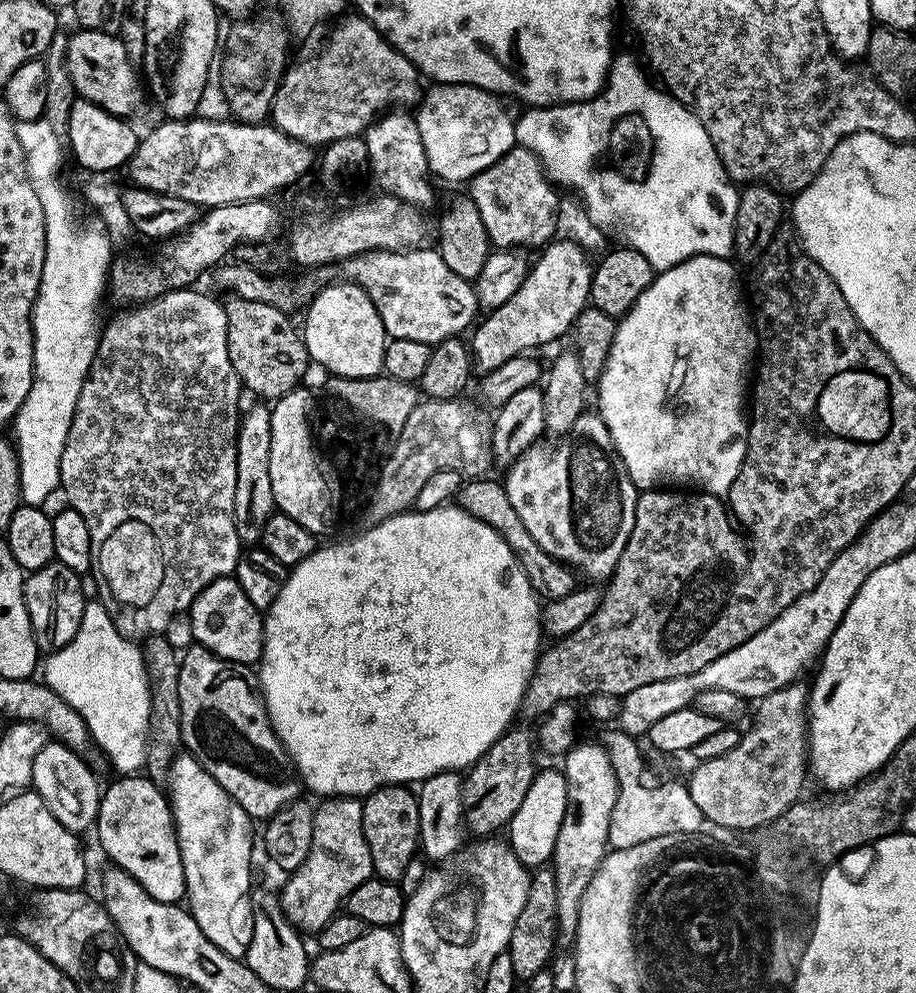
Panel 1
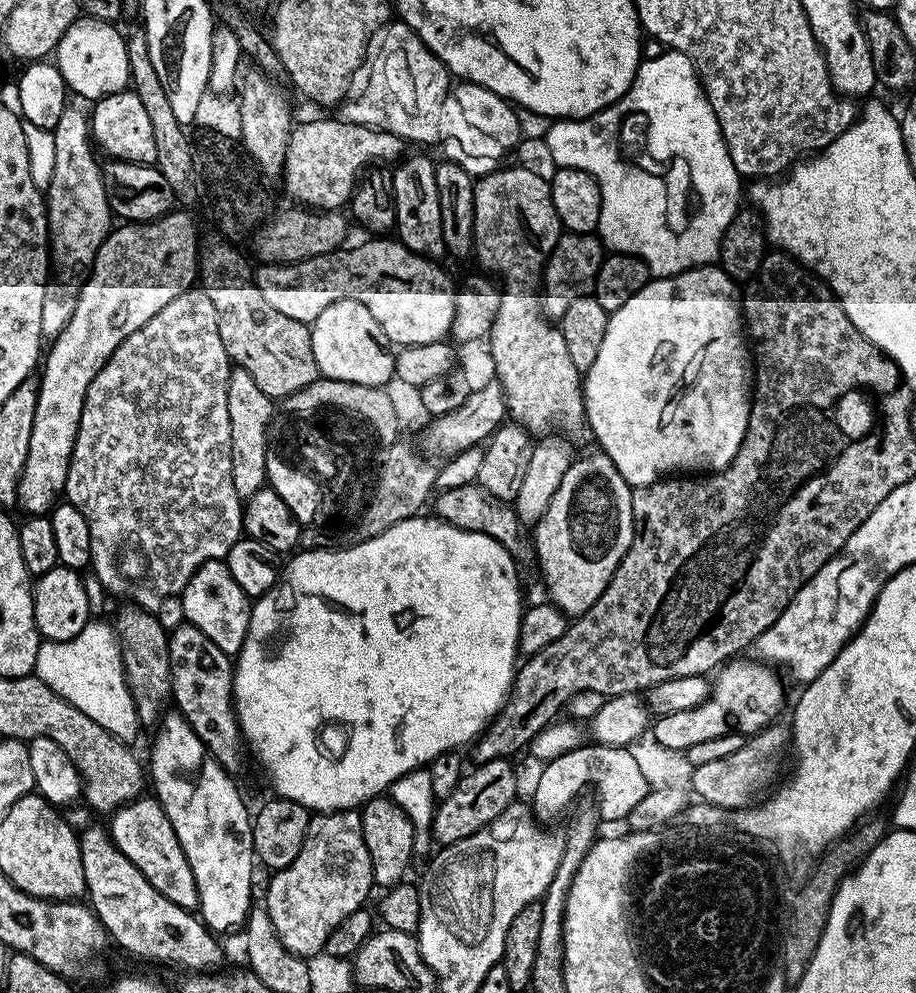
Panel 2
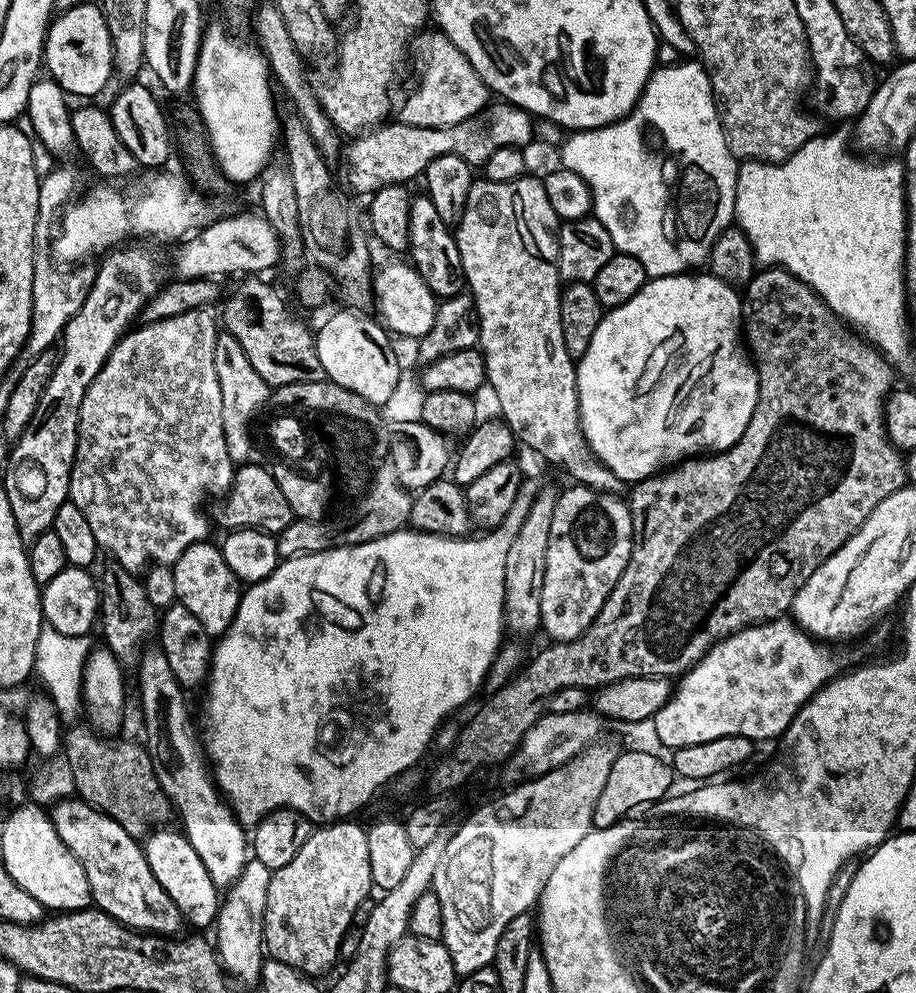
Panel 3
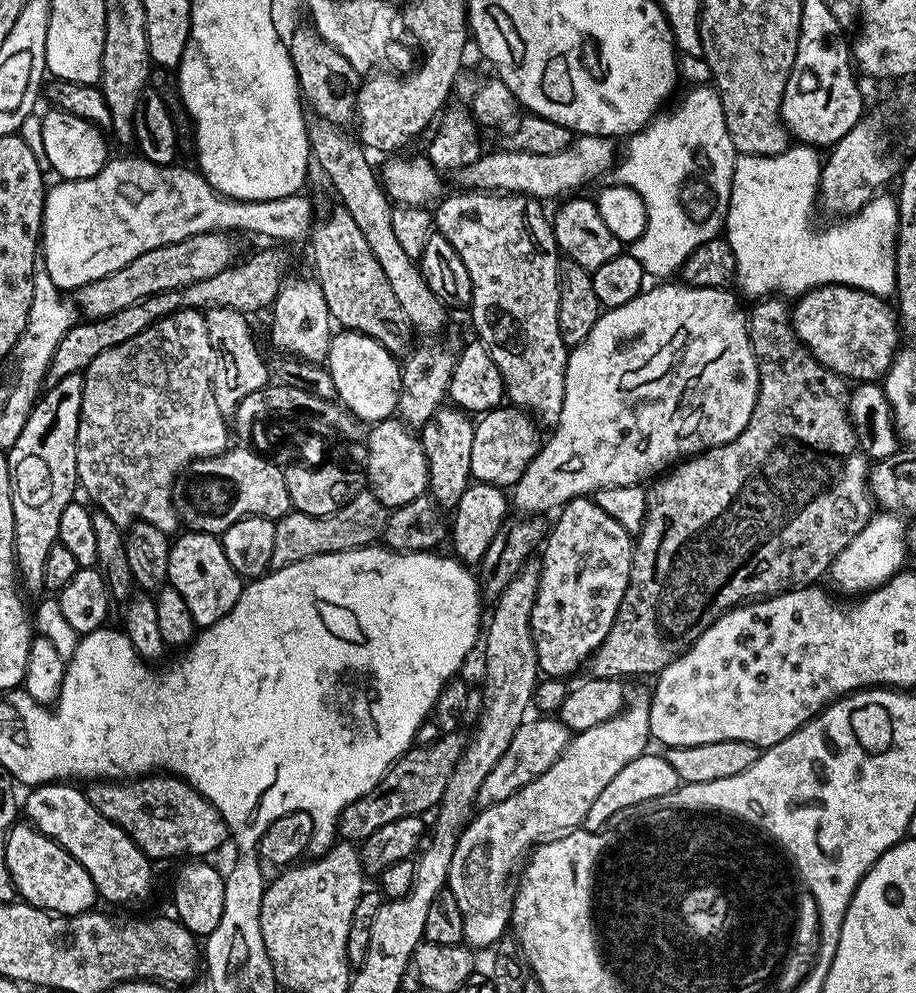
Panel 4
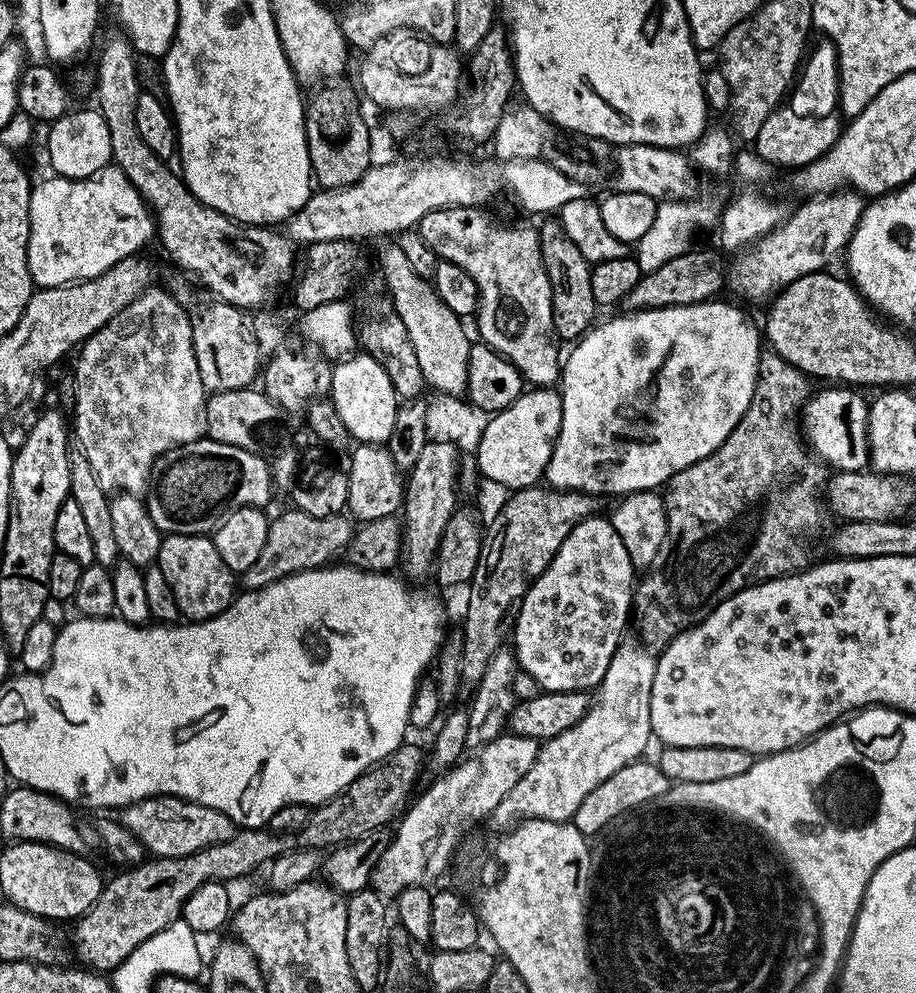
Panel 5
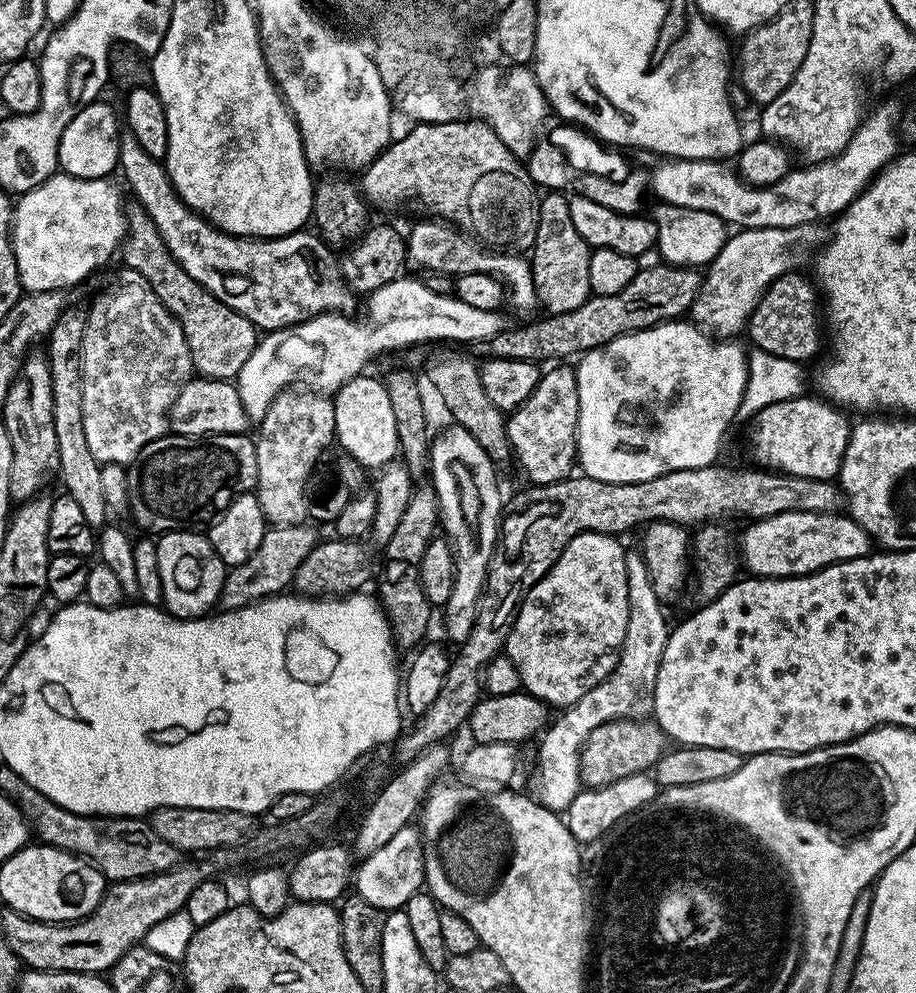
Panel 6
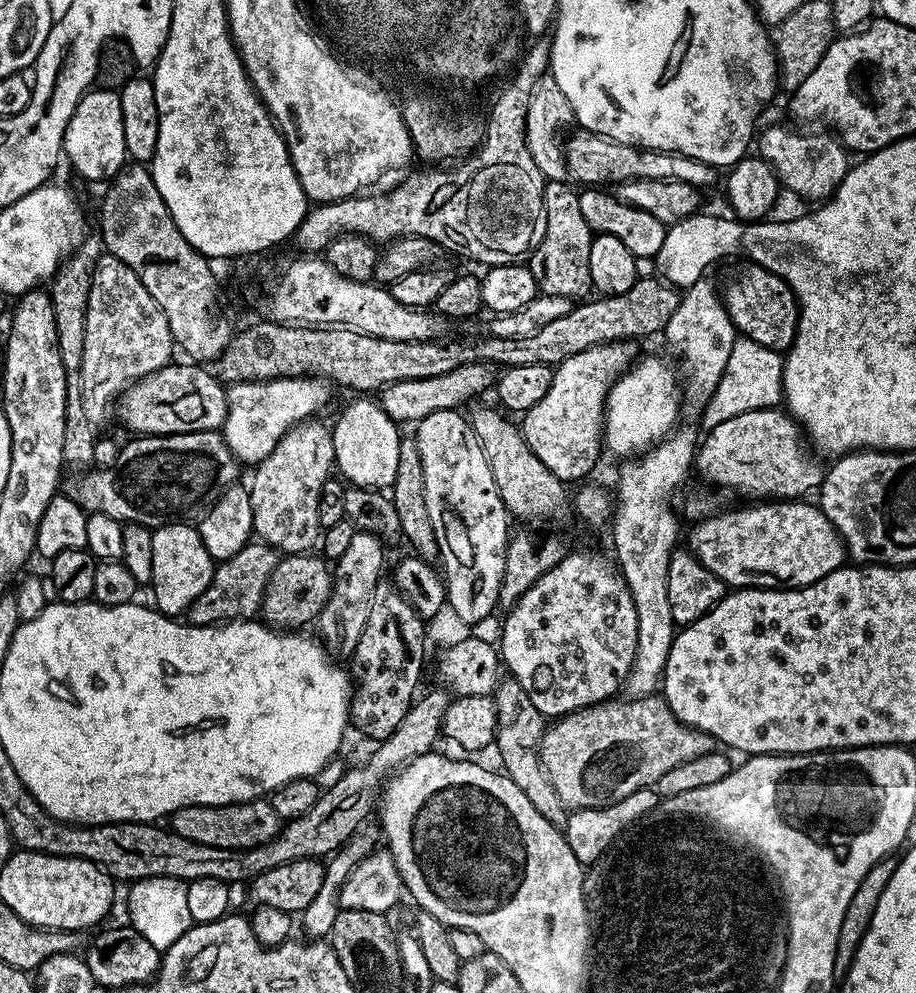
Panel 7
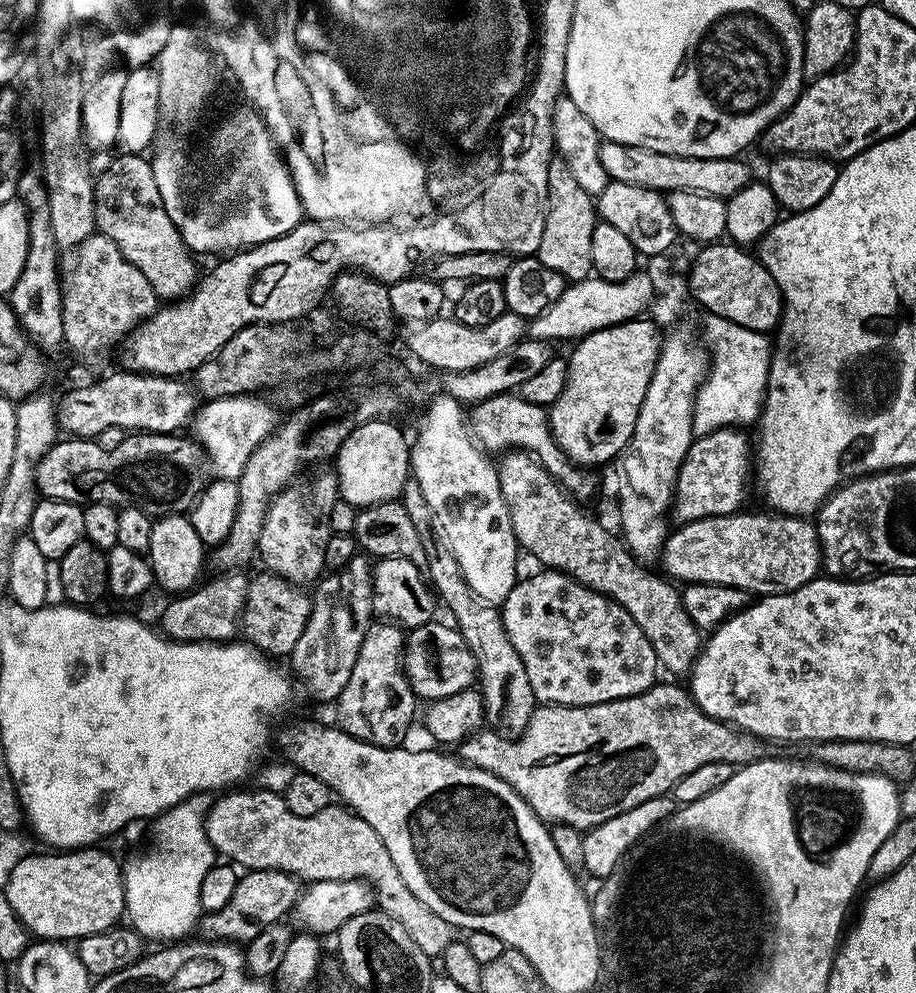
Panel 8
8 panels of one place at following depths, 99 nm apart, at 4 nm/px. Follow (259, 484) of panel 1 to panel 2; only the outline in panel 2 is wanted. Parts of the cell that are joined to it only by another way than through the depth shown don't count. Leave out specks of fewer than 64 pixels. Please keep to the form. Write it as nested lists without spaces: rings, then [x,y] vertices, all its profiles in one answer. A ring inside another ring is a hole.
[[[233,367],[228,374],[226,406],[230,410],[230,478],[234,478],[234,490],[247,498],[265,487],[266,458],[270,455],[268,448],[268,423],[272,420],[274,400],[262,393],[257,383],[242,367]]]

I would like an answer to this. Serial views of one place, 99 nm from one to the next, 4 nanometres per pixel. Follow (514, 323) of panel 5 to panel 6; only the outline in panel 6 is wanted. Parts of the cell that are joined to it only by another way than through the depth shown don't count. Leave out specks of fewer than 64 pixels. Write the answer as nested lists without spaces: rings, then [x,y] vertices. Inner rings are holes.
[[[427,218],[421,224],[416,224],[412,228],[412,233],[407,233],[407,259],[416,268],[428,268],[429,273],[463,274],[465,272],[489,272],[496,277],[505,289],[510,293],[510,304],[522,311],[528,312],[533,307],[537,307],[536,291],[534,290],[534,278],[532,277],[532,265],[523,255],[511,252],[493,252],[479,244],[468,235],[461,232],[454,224],[449,224],[443,218]]]

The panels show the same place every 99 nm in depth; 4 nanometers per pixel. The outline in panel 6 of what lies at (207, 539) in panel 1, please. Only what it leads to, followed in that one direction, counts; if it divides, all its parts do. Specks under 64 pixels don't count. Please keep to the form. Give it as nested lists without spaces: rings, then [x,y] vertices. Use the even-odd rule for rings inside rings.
[[[121,271],[120,281],[113,288],[108,288],[92,304],[92,309],[87,309],[84,321],[84,341],[82,342],[82,426],[86,426],[86,443],[90,446],[90,454],[101,465],[108,463],[118,463],[125,466],[131,465],[139,457],[141,450],[150,442],[154,442],[158,437],[165,435],[170,428],[170,416],[172,404],[176,400],[177,394],[185,384],[185,381],[193,375],[194,369],[190,350],[186,338],[182,334],[182,326],[162,306],[158,294],[150,290],[146,278],[137,272]]]

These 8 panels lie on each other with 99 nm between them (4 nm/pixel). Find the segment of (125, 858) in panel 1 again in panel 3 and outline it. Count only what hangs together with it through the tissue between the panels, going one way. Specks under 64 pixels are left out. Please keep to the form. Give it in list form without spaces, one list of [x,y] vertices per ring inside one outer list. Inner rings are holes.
[[[160,830],[149,835],[143,841],[142,847],[146,858],[150,862],[150,870],[154,870],[154,878],[158,878],[158,886],[170,894],[170,902],[178,906],[181,917],[193,924],[193,929],[211,929],[216,922],[216,915],[220,912],[222,903],[221,889],[214,886],[210,878],[210,870],[202,866],[202,858],[198,858],[198,853],[194,846],[184,837],[183,831],[168,832]]]

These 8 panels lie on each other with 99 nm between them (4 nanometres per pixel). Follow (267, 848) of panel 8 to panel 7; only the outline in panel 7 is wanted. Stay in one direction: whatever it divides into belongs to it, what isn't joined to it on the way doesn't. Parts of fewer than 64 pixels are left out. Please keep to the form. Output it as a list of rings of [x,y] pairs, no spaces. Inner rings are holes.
[[[267,799],[248,800],[245,804],[223,804],[222,806],[186,806],[172,813],[170,817],[171,831],[182,838],[190,838],[190,842],[206,842],[206,846],[219,848],[254,848],[270,842],[279,834],[282,821],[274,814],[271,803]]]

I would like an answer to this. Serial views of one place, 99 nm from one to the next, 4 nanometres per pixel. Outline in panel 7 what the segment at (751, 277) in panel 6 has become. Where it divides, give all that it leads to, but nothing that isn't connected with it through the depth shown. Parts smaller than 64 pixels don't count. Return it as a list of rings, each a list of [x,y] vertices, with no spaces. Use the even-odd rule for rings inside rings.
[[[708,278],[693,279],[689,288],[683,289],[678,310],[666,322],[662,333],[663,339],[668,339],[668,344],[672,347],[672,352],[678,359],[684,360],[684,372],[682,368],[682,408],[685,413],[702,411],[708,404],[708,400],[714,395],[726,364],[730,361],[730,352],[737,340],[738,333],[736,325],[732,322],[732,315],[726,310],[723,299],[718,295],[718,288],[708,281]]]

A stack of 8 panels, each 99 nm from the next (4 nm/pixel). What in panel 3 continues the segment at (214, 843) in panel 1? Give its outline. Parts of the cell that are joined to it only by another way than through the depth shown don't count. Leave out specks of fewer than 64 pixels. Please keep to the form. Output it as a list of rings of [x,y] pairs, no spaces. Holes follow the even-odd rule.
[[[159,646],[149,647],[143,653],[139,672],[140,712],[144,715],[144,732],[148,735],[146,747],[154,774],[172,803],[178,820],[180,816],[179,827],[184,837],[190,846],[194,846],[198,858],[202,858],[202,866],[210,870],[214,886],[227,890],[240,877],[244,865],[249,863],[249,833],[216,786],[197,725],[196,728],[192,725],[192,716],[188,713],[188,700],[184,697],[187,696],[186,690],[178,678],[174,678],[174,670],[170,670],[170,662],[166,662],[166,654],[162,654]]]

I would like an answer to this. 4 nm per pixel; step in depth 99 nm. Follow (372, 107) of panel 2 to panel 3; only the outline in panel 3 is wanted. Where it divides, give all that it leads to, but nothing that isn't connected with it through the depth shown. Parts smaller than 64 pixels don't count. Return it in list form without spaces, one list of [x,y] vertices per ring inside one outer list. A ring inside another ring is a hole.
[[[439,30],[428,31],[421,31],[410,41],[410,56],[416,59],[416,64],[420,67],[420,81],[417,82],[416,89],[409,94],[408,101],[401,106],[399,123],[416,127],[444,128],[457,126],[460,122],[480,116],[490,104],[486,82],[482,82],[474,66],[470,66],[468,59],[454,46],[454,42],[450,42],[450,38],[446,38]]]

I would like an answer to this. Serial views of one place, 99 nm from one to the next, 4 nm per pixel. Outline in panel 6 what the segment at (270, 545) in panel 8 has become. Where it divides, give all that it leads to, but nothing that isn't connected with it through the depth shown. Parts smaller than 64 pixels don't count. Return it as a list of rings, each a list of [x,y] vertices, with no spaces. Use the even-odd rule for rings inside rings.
[[[287,388],[271,402],[258,429],[262,438],[255,441],[255,457],[258,458],[258,482],[254,494],[262,506],[265,521],[272,526],[298,525],[308,518],[306,510],[305,487],[317,467],[322,452],[335,441],[336,406],[327,396],[312,391]]]

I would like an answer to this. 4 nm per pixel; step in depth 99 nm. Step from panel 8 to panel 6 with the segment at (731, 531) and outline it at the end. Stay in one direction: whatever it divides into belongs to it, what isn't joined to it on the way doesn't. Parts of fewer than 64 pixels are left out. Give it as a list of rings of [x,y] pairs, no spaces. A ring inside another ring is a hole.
[[[787,512],[774,514],[764,520],[752,520],[749,528],[738,536],[738,556],[756,578],[775,578],[777,576],[808,576],[831,564],[841,564],[854,558],[862,558],[873,551],[872,537],[854,522],[852,517],[840,512]]]

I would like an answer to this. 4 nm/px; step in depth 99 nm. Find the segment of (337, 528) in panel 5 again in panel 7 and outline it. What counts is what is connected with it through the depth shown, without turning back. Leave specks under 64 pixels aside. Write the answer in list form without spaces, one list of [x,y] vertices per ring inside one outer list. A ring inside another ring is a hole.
[[[250,542],[234,558],[219,561],[212,569],[210,586],[190,602],[186,613],[187,623],[206,626],[226,624],[229,620],[250,620],[260,612],[266,582],[274,574],[274,566],[281,560],[281,553],[263,542]]]

